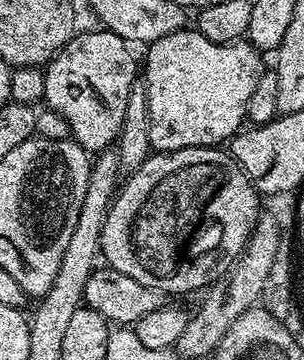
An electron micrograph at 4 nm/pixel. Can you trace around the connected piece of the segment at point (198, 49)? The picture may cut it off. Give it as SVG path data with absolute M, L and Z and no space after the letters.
M187 28L172 32L172 36L164 36L160 40L149 43L145 47L145 50L144 81L146 84L146 99L148 100L148 116L150 117L148 136L150 137L151 151L165 152L167 150L196 148L197 146L212 146L218 148L223 144L229 143L230 139L243 129L248 96L252 96L252 92L255 90L257 82L260 81L260 76L264 69L264 63L262 63L263 55L255 46L250 45L249 41L239 40L237 42L229 42L228 44L216 44L212 40L207 40L205 36L200 36L200 32L196 28Z

